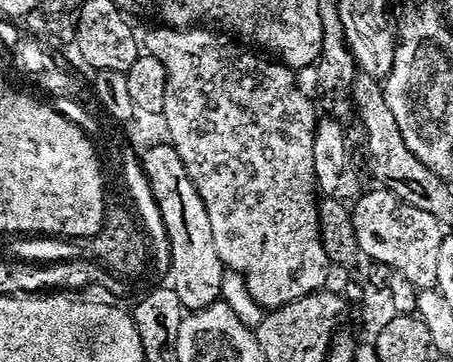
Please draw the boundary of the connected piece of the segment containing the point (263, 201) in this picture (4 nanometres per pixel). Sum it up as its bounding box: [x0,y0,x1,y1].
[147,25,328,309]

